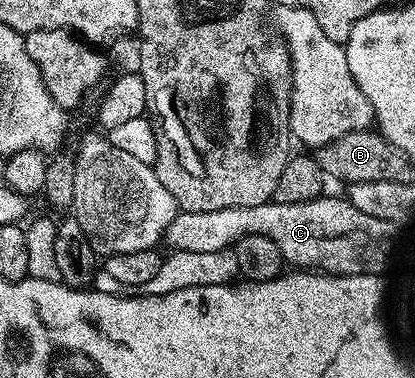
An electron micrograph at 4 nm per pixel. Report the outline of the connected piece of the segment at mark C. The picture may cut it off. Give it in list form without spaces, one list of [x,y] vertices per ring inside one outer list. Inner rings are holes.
[[[319,197],[306,203],[275,203],[264,205],[236,205],[232,209],[212,209],[208,213],[192,213],[179,210],[178,216],[168,225],[164,236],[167,248],[188,253],[216,253],[233,248],[240,237],[249,235],[263,235],[272,237],[276,241],[276,249],[280,249],[283,260],[298,269],[310,269],[310,261],[320,259],[320,247],[324,237],[334,237],[346,231],[352,231],[360,225],[368,223],[358,221],[360,217],[354,215],[356,206],[346,197],[341,199],[326,199]]]

